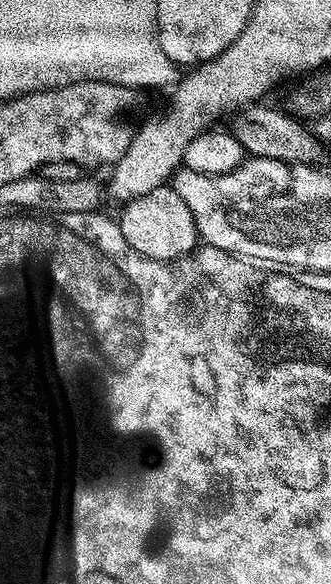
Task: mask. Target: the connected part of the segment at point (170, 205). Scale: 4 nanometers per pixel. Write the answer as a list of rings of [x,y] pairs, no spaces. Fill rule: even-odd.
[[[169,185],[153,189],[153,193],[145,193],[145,197],[131,199],[122,204],[120,211],[123,212],[117,215],[117,222],[121,233],[125,233],[125,241],[146,259],[170,261],[196,250],[199,230],[195,227],[193,213],[189,213],[189,205],[185,205]]]

